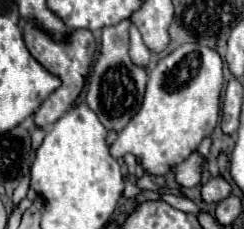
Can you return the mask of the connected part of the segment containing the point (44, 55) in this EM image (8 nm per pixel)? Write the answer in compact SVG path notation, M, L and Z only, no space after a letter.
M27 23L25 25L25 31L23 31L23 37L25 37L25 45L29 49L29 53L53 75L57 75L61 79L61 87L57 91L53 91L45 101L43 105L39 107L39 111L35 113L35 125L41 127L41 129L47 129L49 125L53 125L73 103L75 99L79 97L83 85L85 85L85 77L91 69L91 61L93 61L93 53L95 53L95 37L91 31L87 29L77 29L71 33L71 39L69 43L59 43L55 39L51 39L49 35L45 35L41 29L37 29L33 23Z

